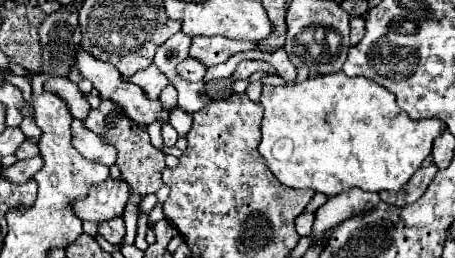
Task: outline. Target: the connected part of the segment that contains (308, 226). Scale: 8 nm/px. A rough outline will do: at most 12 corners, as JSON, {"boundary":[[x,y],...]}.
{"boundary":[[302,212],[294,220],[300,236],[310,236],[314,214]]}

